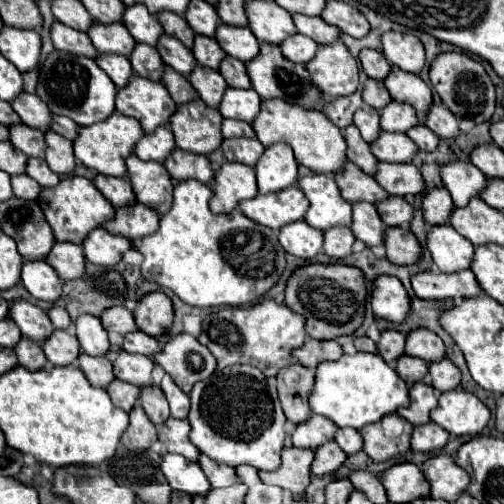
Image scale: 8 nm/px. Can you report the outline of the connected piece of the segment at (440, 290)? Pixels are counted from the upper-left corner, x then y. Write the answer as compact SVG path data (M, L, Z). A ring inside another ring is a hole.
M461 271L453 275L443 275L443 273L417 273L411 279L413 291L421 299L467 299L467 297L477 297L483 293L479 281L475 279L473 271Z

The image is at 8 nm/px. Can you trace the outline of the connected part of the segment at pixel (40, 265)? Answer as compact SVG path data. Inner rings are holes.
M25 261L21 281L25 289L41 301L55 303L63 293L63 283L47 261Z

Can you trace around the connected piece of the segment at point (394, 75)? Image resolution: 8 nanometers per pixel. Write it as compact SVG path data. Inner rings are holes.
M391 67L391 73L385 79L385 87L389 89L393 101L409 103L411 107L415 107L419 123L427 121L429 107L433 105L433 93L419 75L401 73L401 69Z

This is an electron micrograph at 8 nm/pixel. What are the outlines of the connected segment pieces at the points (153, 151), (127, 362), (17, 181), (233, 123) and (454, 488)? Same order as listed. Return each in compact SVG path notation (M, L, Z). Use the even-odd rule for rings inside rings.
M159 127L155 133L145 135L135 145L135 155L143 161L165 161L169 153L175 149L175 137L169 127Z
M121 351L119 357L113 361L115 377L121 381L127 381L135 387L153 387L151 371L153 371L153 359L145 355L131 355L127 351Z
M17 175L11 177L11 181L13 181L13 193L27 201L37 201L43 191L43 187L37 185L37 181L33 181L29 175Z
M223 119L223 137L255 137L253 125L237 119Z
M439 453L421 465L425 479L431 485L431 497L455 503L469 485L469 475L453 461L453 457Z

